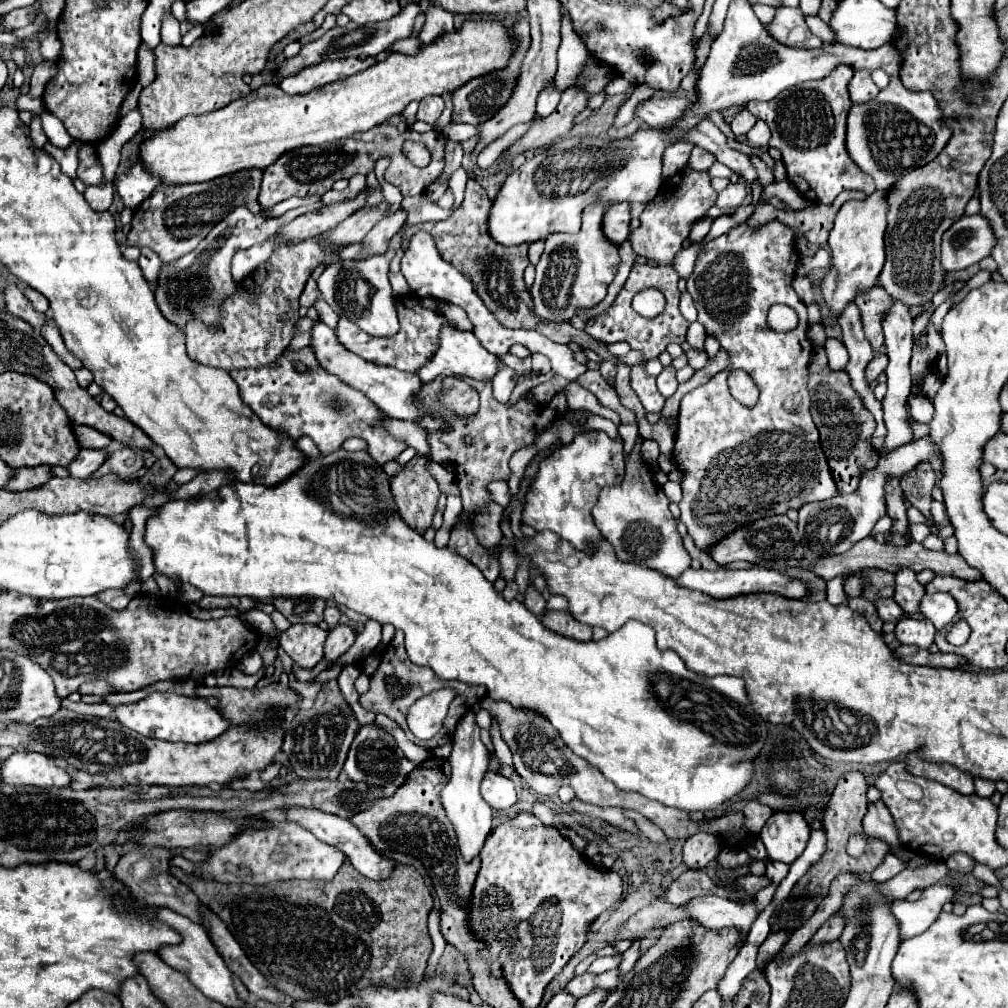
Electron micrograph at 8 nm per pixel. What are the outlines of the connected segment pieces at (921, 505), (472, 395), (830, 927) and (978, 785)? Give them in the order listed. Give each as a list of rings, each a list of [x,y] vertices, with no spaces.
[[[919,463],[915,469],[907,471],[901,479],[903,483],[903,491],[905,491],[905,499],[917,507],[927,519],[931,519],[931,513],[929,513],[929,507],[933,503],[933,497],[931,497],[931,491],[937,483],[937,477],[933,473],[933,467],[931,463]]]
[[[447,377],[443,379],[443,385],[447,387],[441,395],[441,403],[445,407],[455,409],[461,417],[469,417],[479,409],[479,395],[461,377]]]
[[[831,915],[831,917],[823,923],[823,927],[811,937],[811,943],[819,945],[819,943],[835,941],[835,939],[841,937],[843,927],[845,927],[845,917],[841,917],[841,915]]]
[[[975,779],[975,793],[979,797],[991,797],[995,793],[995,783],[985,779]]]

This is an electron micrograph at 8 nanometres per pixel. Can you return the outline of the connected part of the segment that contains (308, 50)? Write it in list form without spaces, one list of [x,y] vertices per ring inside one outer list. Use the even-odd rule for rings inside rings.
[[[407,5],[405,9],[401,9],[401,15],[395,17],[395,19],[389,19],[389,21],[383,21],[383,23],[367,23],[363,27],[355,27],[355,23],[351,21],[347,27],[333,27],[331,31],[327,31],[325,35],[321,35],[319,39],[311,41],[311,43],[305,43],[301,47],[301,51],[291,57],[291,59],[283,59],[281,67],[277,67],[273,71],[273,75],[267,79],[267,83],[273,83],[277,85],[281,79],[289,77],[289,75],[297,75],[299,71],[303,71],[305,67],[311,67],[311,65],[317,65],[325,59],[347,59],[347,57],[375,57],[377,53],[385,51],[393,41],[397,39],[403,39],[403,37],[411,37],[411,31],[413,31],[413,23],[415,23],[415,17],[417,17],[419,9],[417,5]]]

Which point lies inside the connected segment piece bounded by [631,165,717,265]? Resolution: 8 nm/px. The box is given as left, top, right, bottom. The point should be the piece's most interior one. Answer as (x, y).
(683, 200)

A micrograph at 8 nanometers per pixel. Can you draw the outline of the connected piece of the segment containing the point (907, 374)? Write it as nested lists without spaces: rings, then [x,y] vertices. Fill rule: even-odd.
[[[893,303],[893,309],[887,313],[887,319],[883,321],[883,331],[885,331],[885,345],[887,345],[887,357],[889,365],[885,369],[887,377],[887,393],[883,403],[883,417],[885,417],[885,427],[887,427],[887,437],[881,447],[881,455],[887,451],[893,451],[901,445],[909,445],[913,441],[913,429],[909,423],[909,411],[907,411],[907,399],[911,395],[911,371],[909,371],[909,361],[913,353],[913,317],[909,307],[903,307],[903,303]]]

